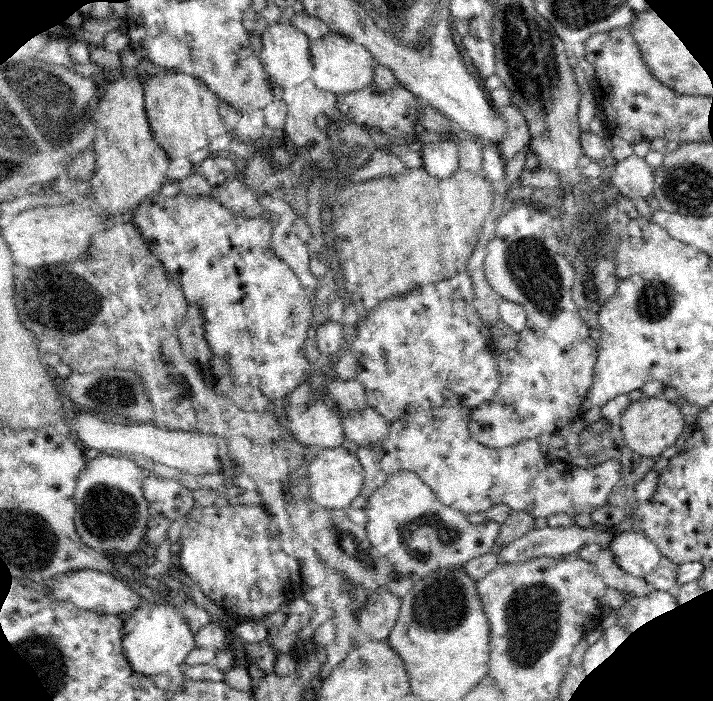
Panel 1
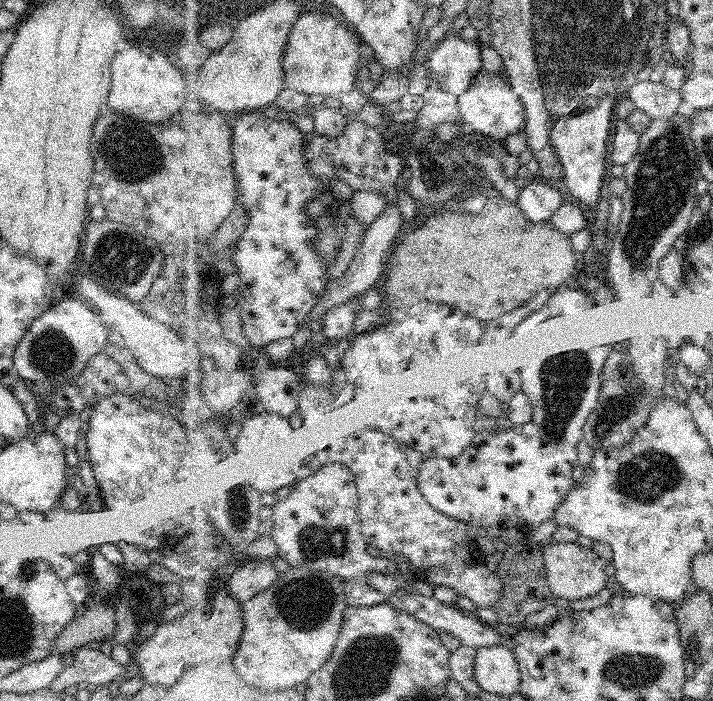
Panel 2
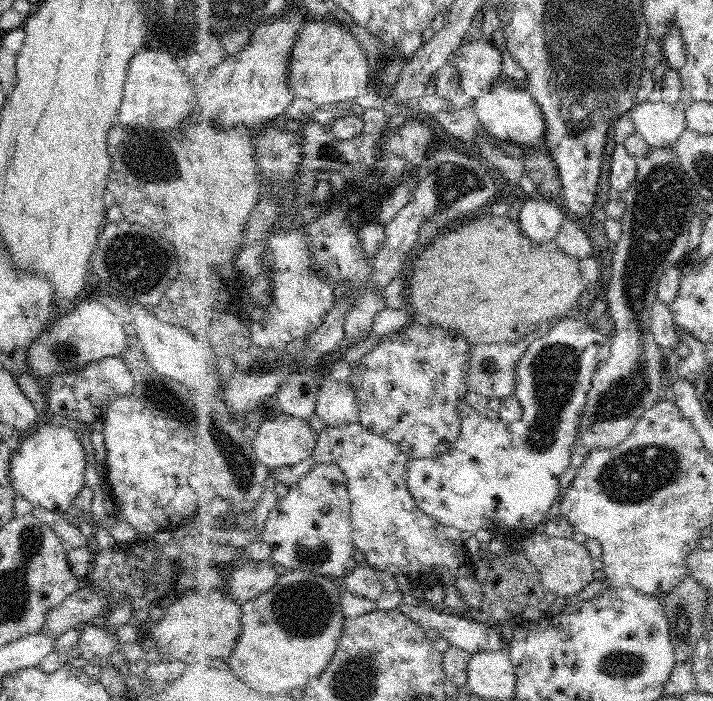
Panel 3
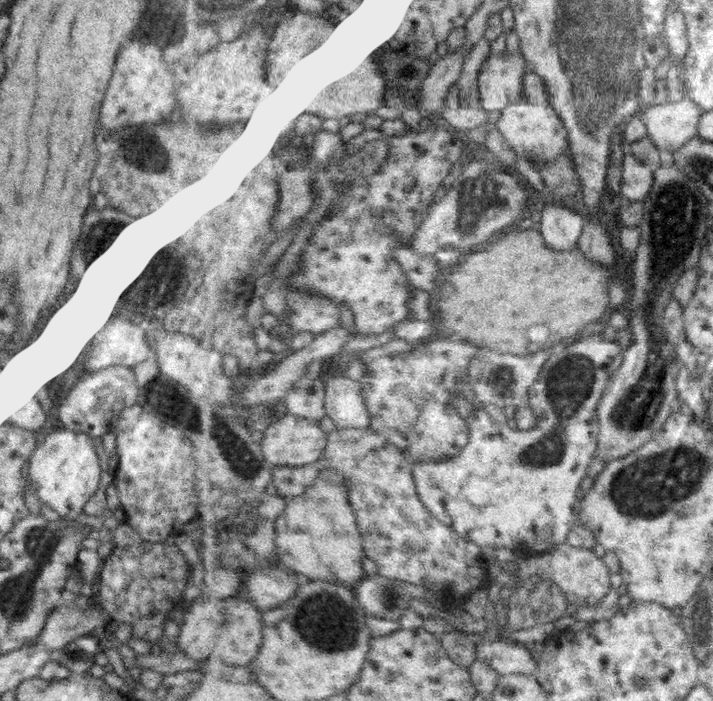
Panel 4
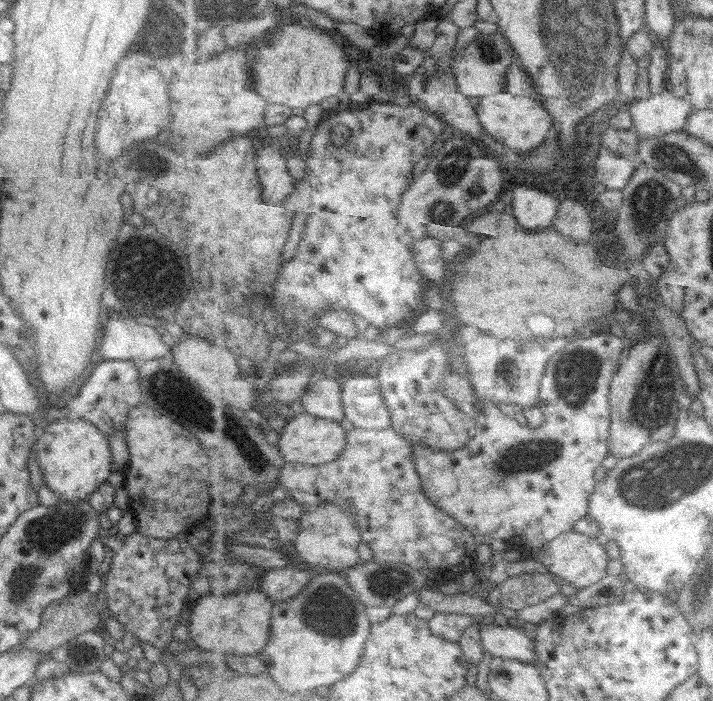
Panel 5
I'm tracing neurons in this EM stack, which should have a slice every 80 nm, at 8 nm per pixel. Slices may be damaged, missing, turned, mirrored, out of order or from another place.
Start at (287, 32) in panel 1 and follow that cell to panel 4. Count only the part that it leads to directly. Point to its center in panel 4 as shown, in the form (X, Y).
(501, 80)

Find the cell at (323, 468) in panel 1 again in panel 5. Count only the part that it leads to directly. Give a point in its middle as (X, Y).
(308, 439)

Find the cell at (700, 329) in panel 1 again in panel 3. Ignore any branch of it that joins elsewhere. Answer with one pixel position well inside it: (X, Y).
(648, 500)

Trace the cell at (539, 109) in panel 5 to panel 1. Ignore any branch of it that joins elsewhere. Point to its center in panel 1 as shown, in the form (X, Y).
(341, 65)

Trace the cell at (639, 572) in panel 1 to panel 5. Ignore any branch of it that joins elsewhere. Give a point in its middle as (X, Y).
(517, 683)

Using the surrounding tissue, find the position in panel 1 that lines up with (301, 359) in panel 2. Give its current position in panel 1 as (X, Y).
(328, 385)

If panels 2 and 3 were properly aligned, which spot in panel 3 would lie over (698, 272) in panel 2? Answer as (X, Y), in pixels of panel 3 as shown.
(696, 300)

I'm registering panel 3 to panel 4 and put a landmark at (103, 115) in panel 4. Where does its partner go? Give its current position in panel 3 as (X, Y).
(118, 127)

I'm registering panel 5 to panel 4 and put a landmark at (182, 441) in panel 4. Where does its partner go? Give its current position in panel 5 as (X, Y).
(195, 441)

